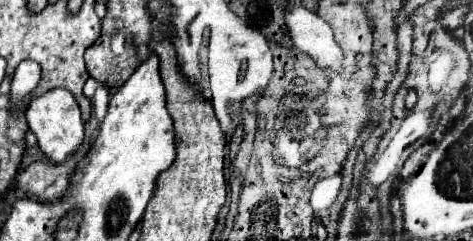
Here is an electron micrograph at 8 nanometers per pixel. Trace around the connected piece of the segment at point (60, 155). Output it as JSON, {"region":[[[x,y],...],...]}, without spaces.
{"region":[[[51,89],[51,91],[35,97],[29,103],[25,117],[27,117],[29,129],[35,133],[37,141],[39,141],[41,151],[53,163],[63,163],[65,159],[75,155],[79,151],[79,147],[83,145],[83,139],[85,139],[83,125],[85,123],[81,119],[81,111],[79,111],[75,97],[67,89]]]}

